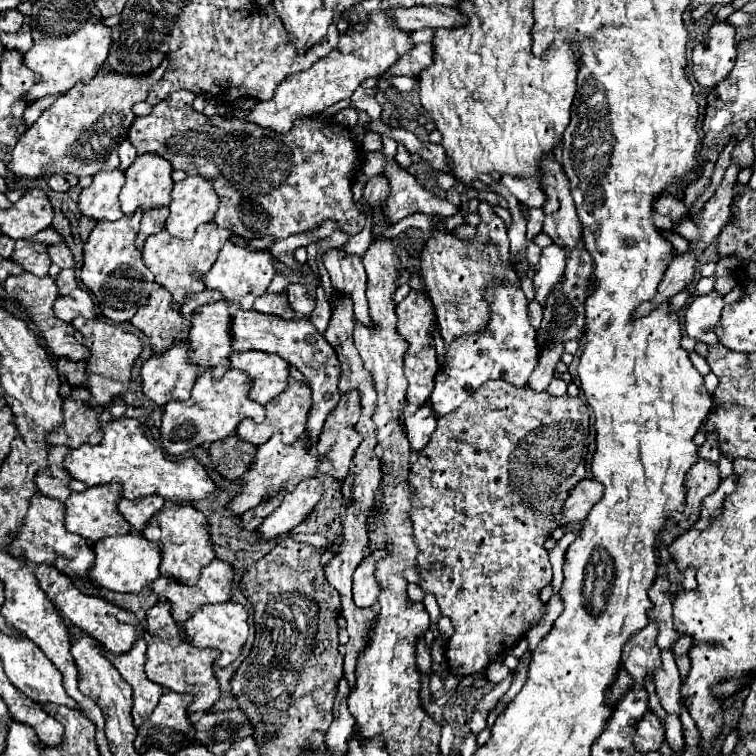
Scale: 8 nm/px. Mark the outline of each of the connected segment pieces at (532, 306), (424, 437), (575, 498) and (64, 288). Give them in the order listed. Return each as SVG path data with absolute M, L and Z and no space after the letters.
M534 299L528 302L527 311L530 318L530 324L537 331L538 328L540 328L540 324L543 318L542 307L540 306L539 302L536 299Z
M430 402L422 404L412 416L408 416L406 420L406 432L408 432L408 438L412 440L412 448L414 450L422 450L428 440L430 440L430 434L436 430L436 412L434 408L430 406Z
M594 478L580 480L580 484L576 484L576 488L570 492L564 504L564 516L560 516L560 520L564 520L564 524L582 522L592 510L592 506L600 500L602 492L604 492L604 484L600 484L598 480Z
M62 270L60 276L56 278L56 284L60 288L60 294L70 294L72 290L76 290L78 288L78 280L76 280L74 270Z

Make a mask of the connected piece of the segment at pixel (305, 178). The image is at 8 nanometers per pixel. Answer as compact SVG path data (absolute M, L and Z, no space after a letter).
M190 90L172 92L168 98L158 102L148 116L134 120L130 128L130 142L136 146L138 154L154 152L164 156L174 170L184 170L188 176L202 174L212 178L216 184L216 194L220 196L220 208L214 216L214 222L220 228L226 228L244 238L288 238L298 232L316 230L324 220L330 218L338 220L340 230L348 232L350 236L364 228L366 220L356 210L352 200L354 170L360 164L360 154L356 144L352 144L348 128L340 124L314 122L308 118L298 120L290 132L280 134L240 118L210 118L204 112L196 112L192 108L194 99L195 94Z

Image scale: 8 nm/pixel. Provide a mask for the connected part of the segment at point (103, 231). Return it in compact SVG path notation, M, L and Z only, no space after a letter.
M136 210L132 216L122 216L116 222L100 220L96 222L88 242L84 244L84 266L80 272L80 280L92 292L92 300L100 306L102 314L114 322L130 320L158 286L154 282L154 276L146 272L148 268L142 264L142 252L136 246L140 220L142 210Z

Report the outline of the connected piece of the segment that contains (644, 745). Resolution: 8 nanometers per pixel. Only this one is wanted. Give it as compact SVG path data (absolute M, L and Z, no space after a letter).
M654 714L636 724L636 744L640 750L658 750L664 740L664 728Z

